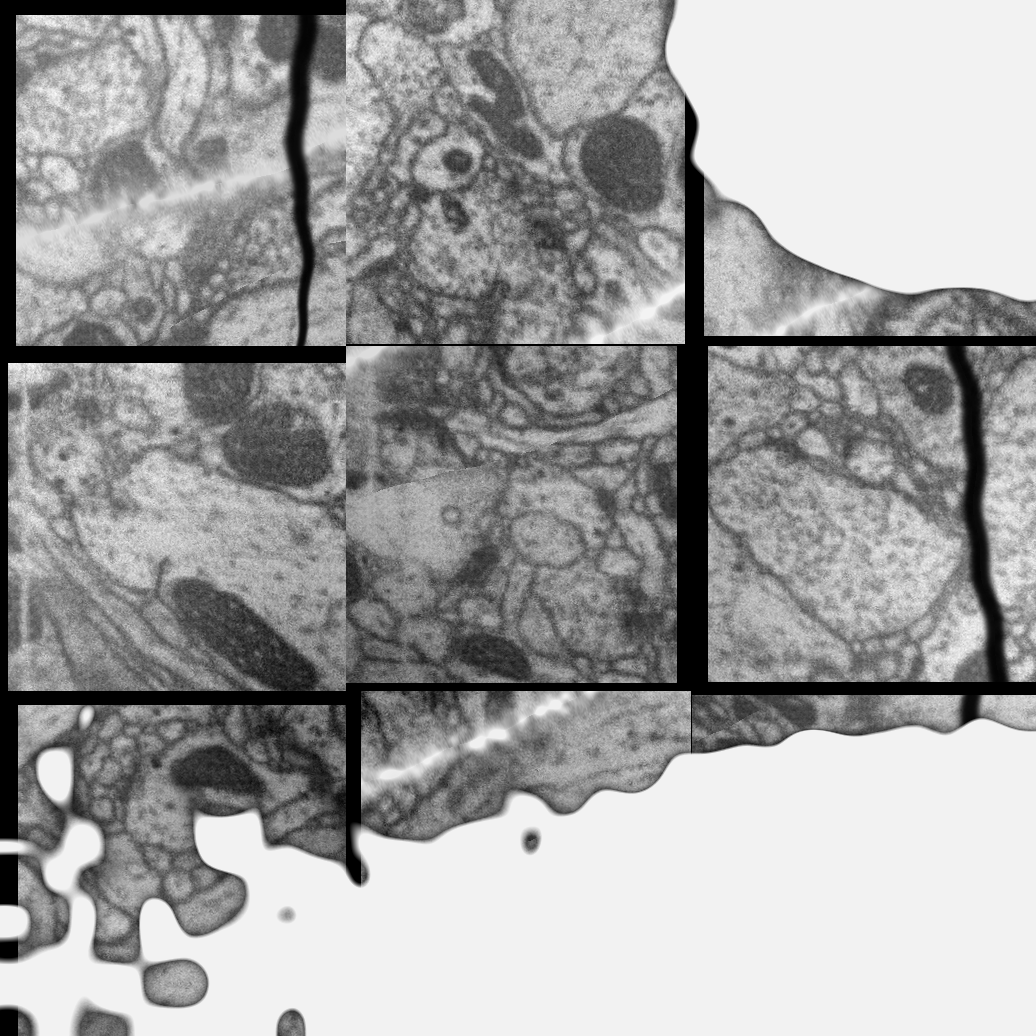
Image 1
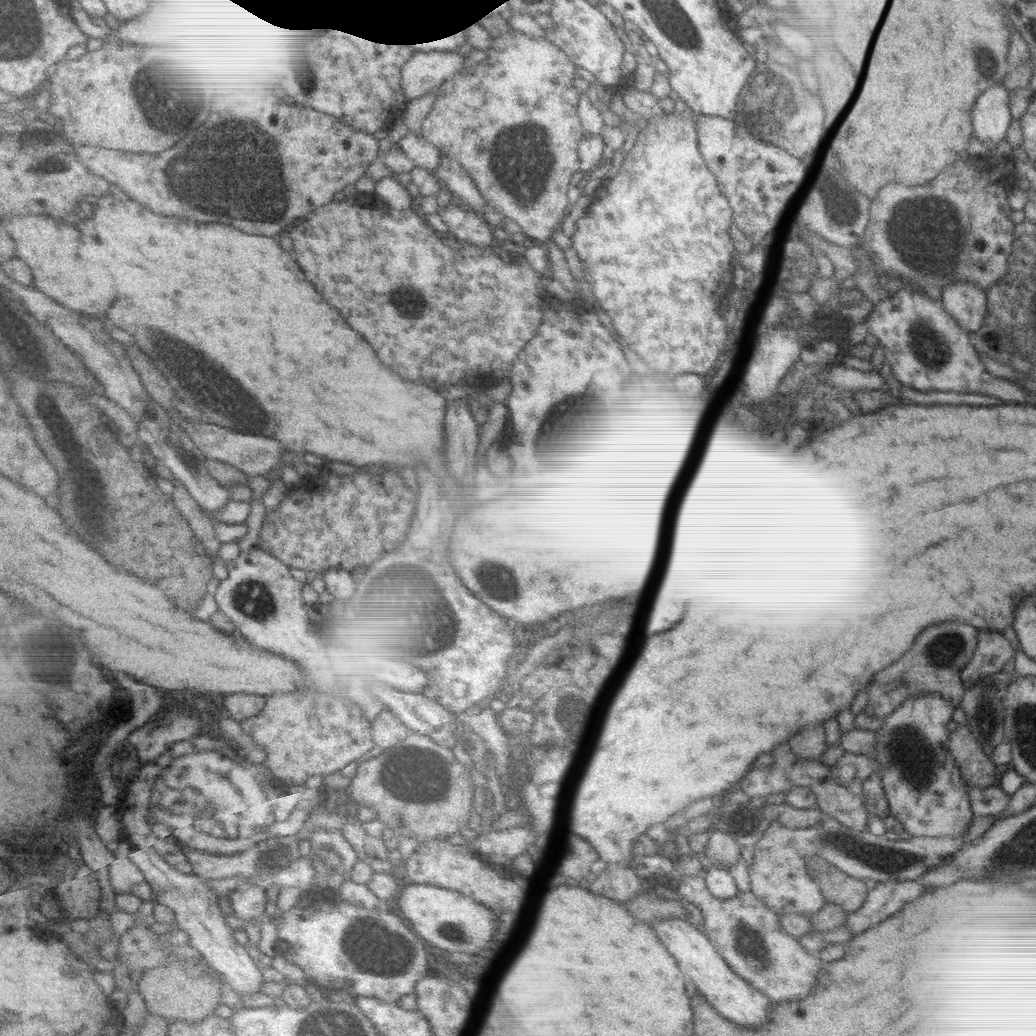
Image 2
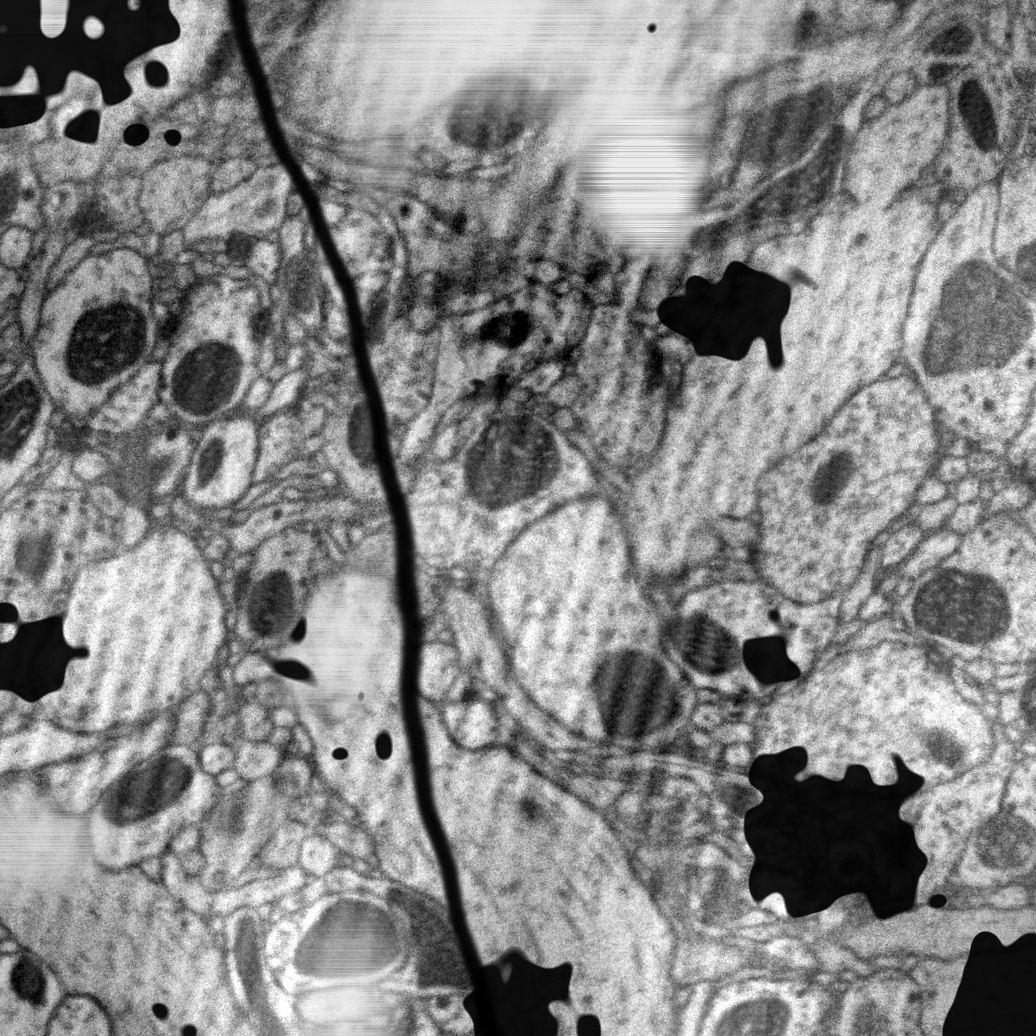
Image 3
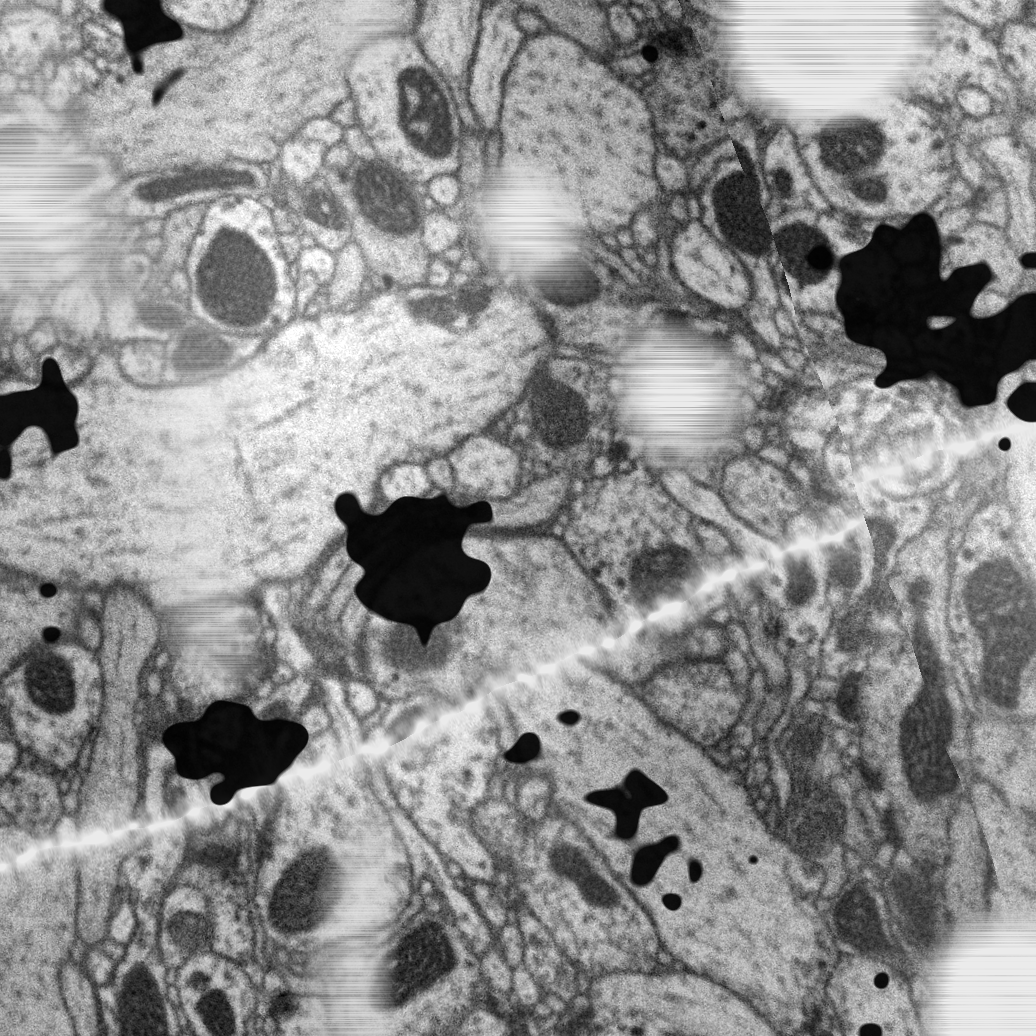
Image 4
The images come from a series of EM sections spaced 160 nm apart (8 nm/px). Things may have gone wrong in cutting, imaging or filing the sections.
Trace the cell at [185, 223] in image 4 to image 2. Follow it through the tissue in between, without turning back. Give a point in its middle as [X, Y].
[978, 770]

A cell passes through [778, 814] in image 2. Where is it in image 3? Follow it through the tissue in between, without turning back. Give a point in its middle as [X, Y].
[281, 851]

